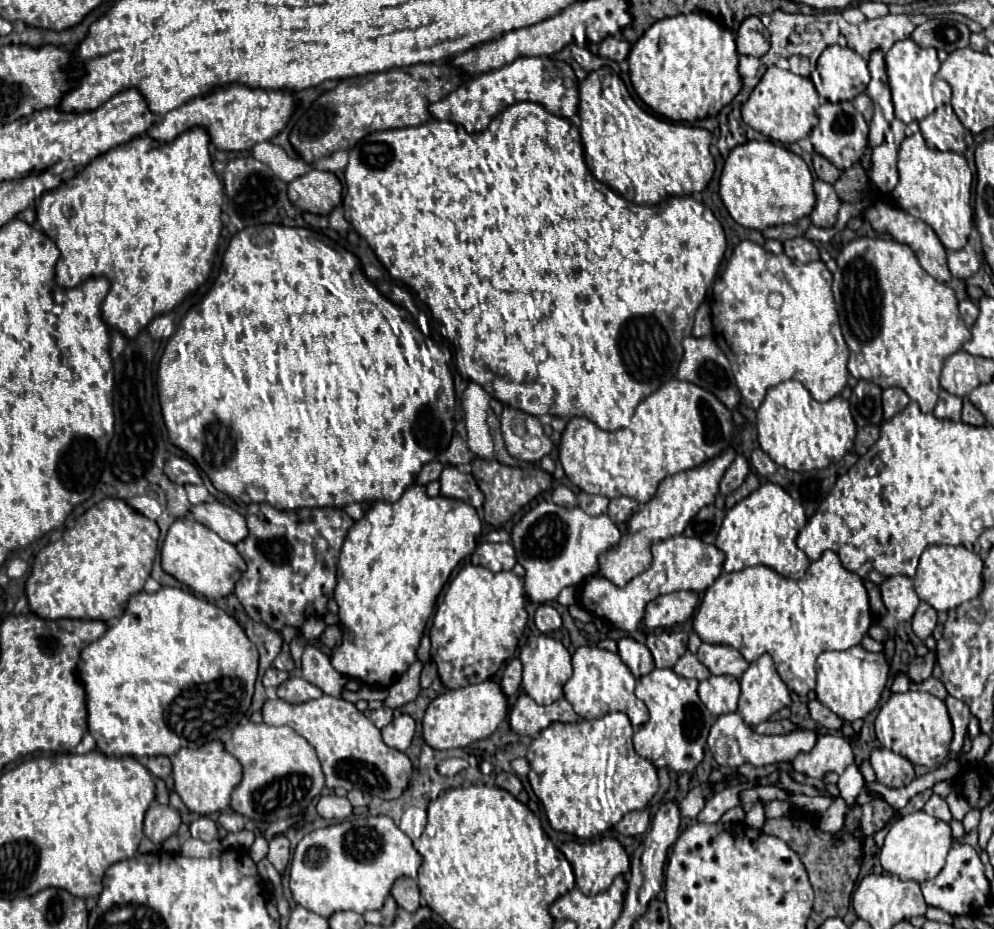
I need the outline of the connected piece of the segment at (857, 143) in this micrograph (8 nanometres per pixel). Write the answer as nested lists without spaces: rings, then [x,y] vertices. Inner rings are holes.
[[[823,102],[817,108],[817,118],[819,118],[819,124],[813,128],[813,132],[809,136],[811,144],[815,146],[815,152],[825,156],[839,170],[845,170],[845,168],[853,166],[855,162],[859,162],[867,150],[869,126],[867,126],[865,118],[853,108],[853,104],[851,102],[839,102],[839,104]]]

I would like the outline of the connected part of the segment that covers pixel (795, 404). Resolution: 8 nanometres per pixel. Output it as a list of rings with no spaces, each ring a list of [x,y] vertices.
[[[787,380],[767,392],[757,410],[757,432],[763,452],[767,452],[773,462],[787,470],[805,472],[839,462],[847,452],[851,452],[855,422],[849,402],[843,396],[835,396],[829,402],[817,402],[801,382]]]

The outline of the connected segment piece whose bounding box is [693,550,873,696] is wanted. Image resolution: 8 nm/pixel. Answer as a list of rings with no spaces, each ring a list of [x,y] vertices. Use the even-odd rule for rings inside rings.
[[[835,552],[811,562],[803,578],[791,580],[767,566],[741,572],[723,572],[703,594],[693,616],[693,630],[707,644],[725,644],[743,654],[747,662],[763,652],[771,654],[787,688],[807,696],[815,688],[815,660],[825,650],[847,650],[861,642],[873,624],[869,596],[863,580],[845,570]]]

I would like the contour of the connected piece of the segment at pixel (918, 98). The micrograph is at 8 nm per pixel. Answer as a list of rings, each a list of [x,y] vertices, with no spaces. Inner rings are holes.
[[[907,38],[903,42],[893,44],[893,48],[885,54],[885,64],[887,64],[887,76],[889,76],[895,116],[901,122],[905,124],[919,122],[939,106],[950,103],[952,89],[937,75],[941,62],[937,58],[935,48],[921,48],[911,38]]]

